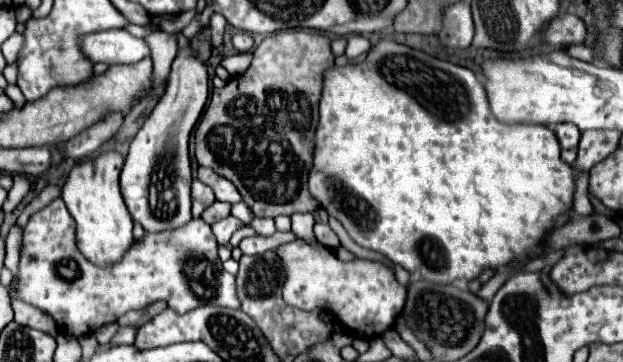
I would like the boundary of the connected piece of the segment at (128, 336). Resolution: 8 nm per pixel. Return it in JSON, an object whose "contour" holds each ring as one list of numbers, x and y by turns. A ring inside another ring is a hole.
{"contour":[[124,326,116,332,116,336,112,338,112,342,108,346,114,346,114,344,134,344,134,338,136,338,136,326]]}

